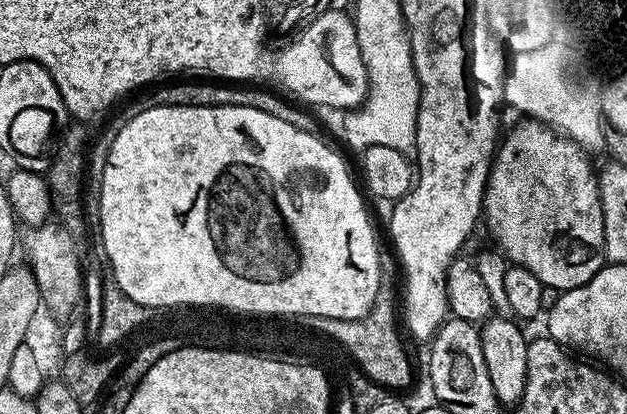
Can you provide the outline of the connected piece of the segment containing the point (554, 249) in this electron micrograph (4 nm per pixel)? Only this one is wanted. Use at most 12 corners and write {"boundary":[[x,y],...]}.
{"boundary":[[522,120],[490,163],[484,226],[543,286],[607,261],[596,166]]}

